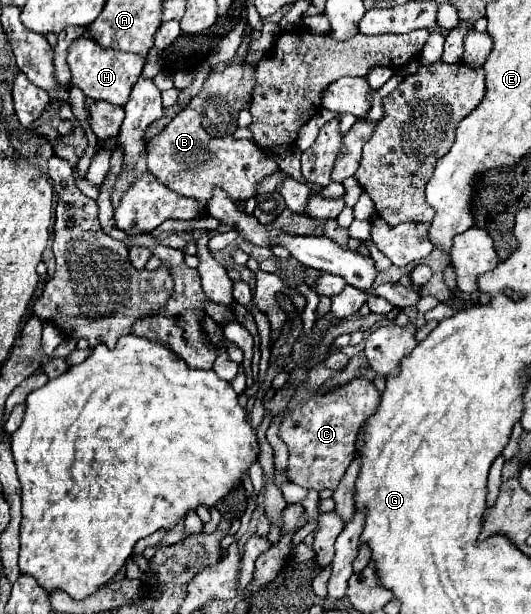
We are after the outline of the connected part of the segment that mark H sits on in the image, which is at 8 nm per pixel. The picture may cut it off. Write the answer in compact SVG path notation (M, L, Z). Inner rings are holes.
M74 39L68 51L68 67L72 73L70 83L78 87L92 101L108 101L114 105L126 105L128 95L142 73L146 59L138 53L124 53L114 49L102 49L94 39Z

